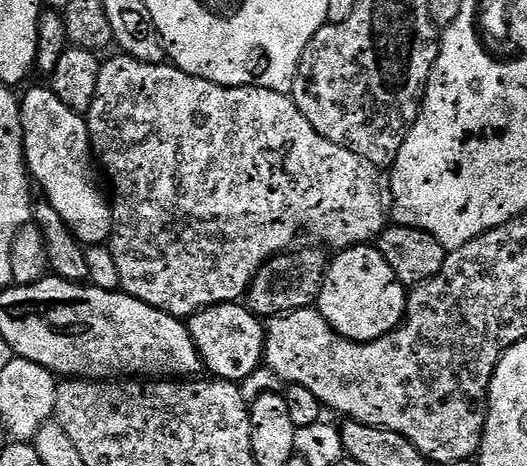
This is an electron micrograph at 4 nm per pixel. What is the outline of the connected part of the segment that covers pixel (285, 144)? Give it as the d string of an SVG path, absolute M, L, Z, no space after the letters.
M118 53L115 56L115 59L107 58L103 62L100 81L96 81L96 97L92 97L92 105L84 118L90 130L90 149L97 166L106 170L114 186L114 199L112 195L110 203L112 229L108 246L116 261L116 269L120 272L120 288L126 294L144 301L149 307L185 320L205 307L241 300L250 290L250 280L256 277L259 269L275 255L291 250L302 234L311 235L318 242L315 244L345 249L373 244L386 230L388 183L383 172L376 165L356 157L356 153L320 137L320 133L308 125L308 117L300 113L289 94L281 95L272 89L259 87L225 87L207 79L192 77L166 61L141 63L131 55Z

